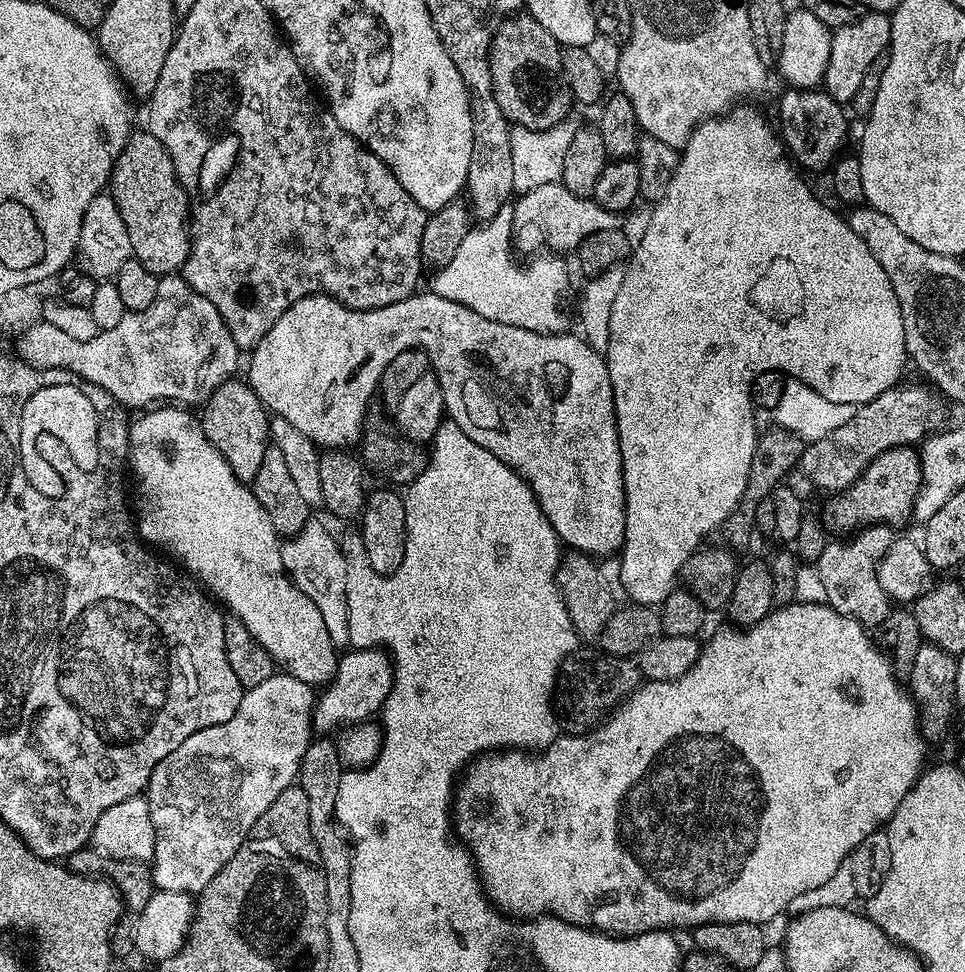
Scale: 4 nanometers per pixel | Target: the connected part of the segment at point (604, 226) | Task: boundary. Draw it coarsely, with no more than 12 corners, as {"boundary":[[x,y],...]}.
{"boundary":[[559,182],[511,209],[520,254],[575,253],[617,213]]}

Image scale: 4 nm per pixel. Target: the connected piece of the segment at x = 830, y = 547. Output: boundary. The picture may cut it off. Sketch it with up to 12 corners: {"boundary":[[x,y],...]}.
{"boundary":[[869,524],[833,539],[814,567],[828,607],[865,626],[890,601],[878,582],[893,529]]}

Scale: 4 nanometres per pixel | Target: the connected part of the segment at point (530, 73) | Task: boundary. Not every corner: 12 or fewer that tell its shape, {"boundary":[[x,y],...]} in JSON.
{"boundary":[[513,14],[490,46],[509,125],[545,132],[574,107],[562,45]]}

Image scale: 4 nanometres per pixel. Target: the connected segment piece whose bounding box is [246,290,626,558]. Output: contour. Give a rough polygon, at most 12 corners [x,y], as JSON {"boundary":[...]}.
{"boundary":[[431,290],[291,304],[251,349],[269,413],[361,439],[427,352],[447,419],[569,549],[624,547],[607,359]]}

